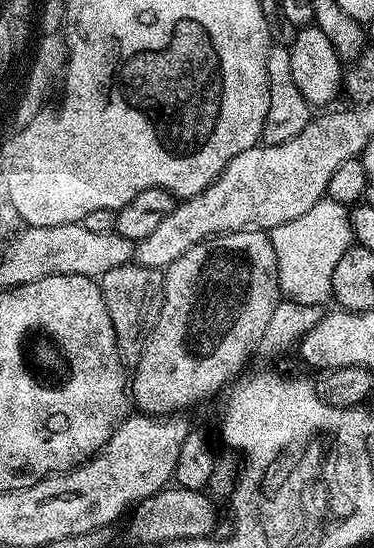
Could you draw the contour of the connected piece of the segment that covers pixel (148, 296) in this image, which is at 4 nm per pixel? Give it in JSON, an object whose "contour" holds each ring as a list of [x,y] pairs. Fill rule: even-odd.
{"contour":[[[136,261],[119,265],[115,269],[107,269],[99,277],[103,301],[107,305],[107,313],[111,313],[111,325],[115,329],[117,349],[126,364],[135,365],[143,353],[149,334],[159,321],[159,313],[165,300],[165,277],[158,268],[143,267]]]}

